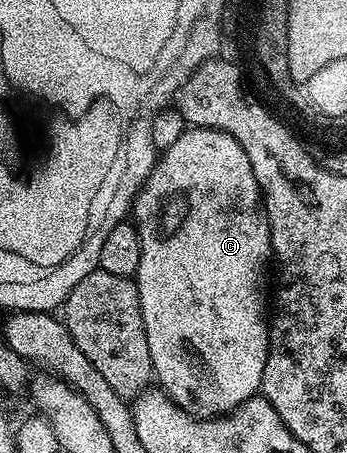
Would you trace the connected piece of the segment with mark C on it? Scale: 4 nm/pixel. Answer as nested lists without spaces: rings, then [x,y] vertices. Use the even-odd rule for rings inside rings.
[[[186,127],[183,134],[171,146],[167,146],[157,158],[157,165],[151,170],[147,182],[139,190],[131,209],[132,223],[137,226],[139,234],[139,270],[135,283],[139,290],[139,306],[143,314],[143,330],[147,338],[147,350],[151,350],[153,374],[160,391],[166,392],[173,401],[187,414],[195,418],[212,418],[224,416],[241,405],[244,400],[258,395],[261,391],[263,366],[269,357],[269,321],[267,308],[265,312],[265,275],[271,268],[273,243],[269,233],[269,221],[261,205],[261,191],[255,182],[255,170],[251,170],[251,162],[247,154],[243,154],[243,146],[231,138],[231,134],[221,132],[217,128]]]

